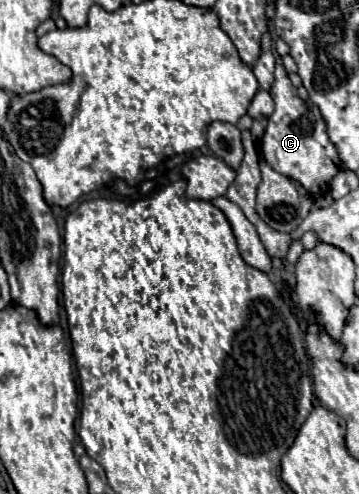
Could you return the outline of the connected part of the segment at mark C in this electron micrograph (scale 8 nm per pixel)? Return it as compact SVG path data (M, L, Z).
M282 63L276 65L274 85L270 95L274 99L274 113L268 117L268 127L262 137L262 157L278 173L298 181L312 197L320 197L328 191L328 181L340 171L340 159L334 145L328 139L326 123L314 103L306 103L298 97L296 87L290 83Z

